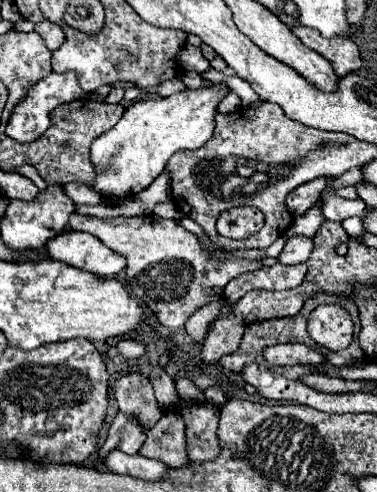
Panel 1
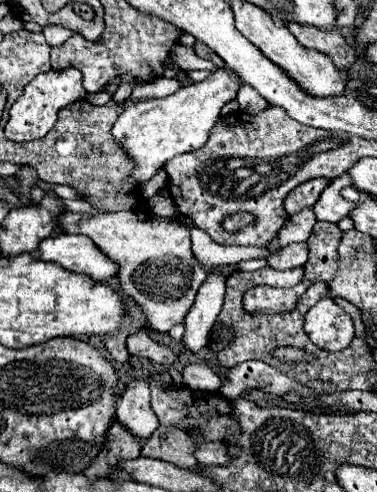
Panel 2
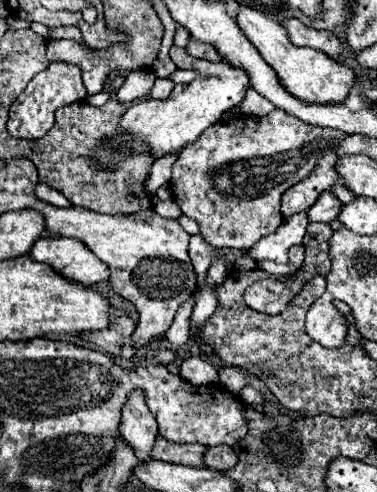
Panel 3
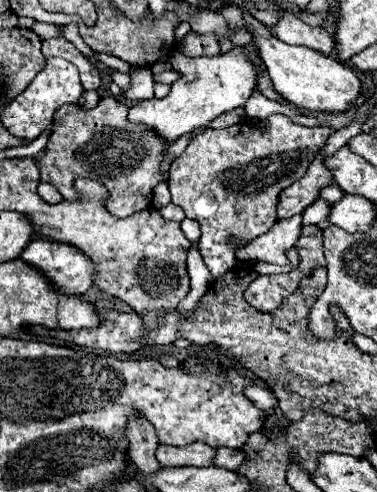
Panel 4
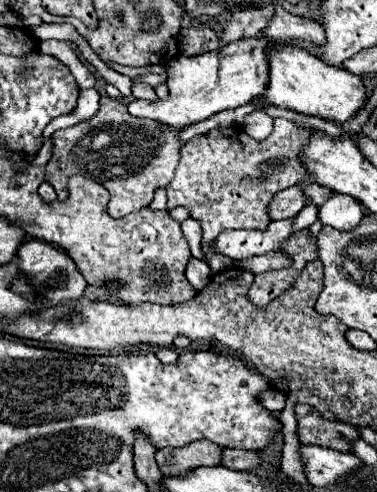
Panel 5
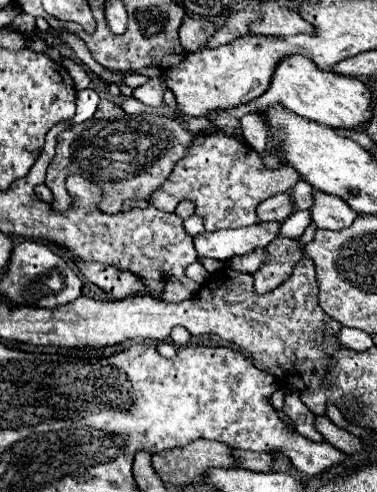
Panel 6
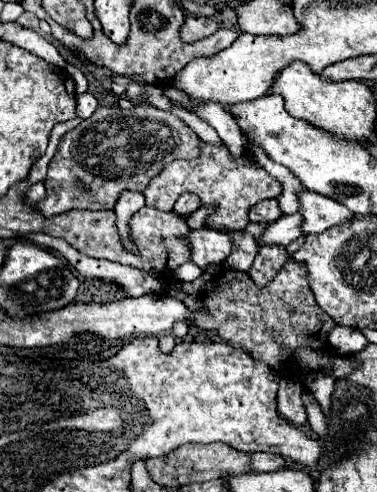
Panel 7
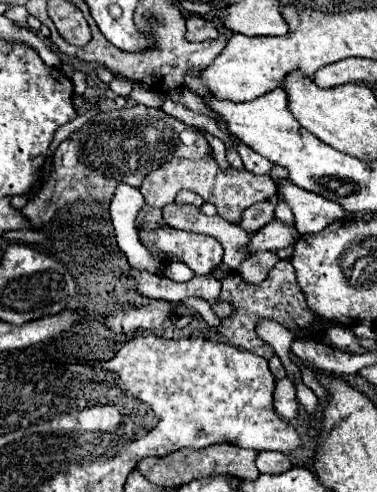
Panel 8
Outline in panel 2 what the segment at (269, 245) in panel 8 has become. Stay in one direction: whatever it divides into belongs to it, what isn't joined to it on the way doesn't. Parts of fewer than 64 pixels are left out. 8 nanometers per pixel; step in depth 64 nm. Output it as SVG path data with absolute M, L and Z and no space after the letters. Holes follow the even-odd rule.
M338 176L330 182L330 186L320 194L314 210L316 220L326 220L326 222L338 222L340 218L348 216L348 208L352 208L354 202L348 202L340 196L340 188L351 186L349 176Z

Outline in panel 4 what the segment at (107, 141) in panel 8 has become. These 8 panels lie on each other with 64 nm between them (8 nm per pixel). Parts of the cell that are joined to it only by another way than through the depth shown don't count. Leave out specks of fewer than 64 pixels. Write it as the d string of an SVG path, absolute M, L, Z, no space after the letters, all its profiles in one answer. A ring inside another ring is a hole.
M102 98L94 110L84 112L78 104L66 104L54 115L54 126L51 129L50 140L46 144L46 156L40 160L40 174L42 182L50 182L58 188L62 198L72 200L76 198L76 190L72 188L72 180L76 178L94 178L102 182L108 192L108 212L116 218L132 216L150 206L152 190L158 182L168 180L168 172L160 170L162 160L168 154L168 144L156 136L156 132L144 124L134 124L128 120L128 106L116 98Z

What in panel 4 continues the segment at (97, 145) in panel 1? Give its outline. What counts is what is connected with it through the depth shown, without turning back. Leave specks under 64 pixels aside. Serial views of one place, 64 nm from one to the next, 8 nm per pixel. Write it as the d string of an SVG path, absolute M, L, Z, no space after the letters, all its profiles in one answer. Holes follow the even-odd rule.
M252 42L246 46L234 46L232 50L212 58L208 56L188 58L180 50L172 50L170 64L176 72L180 72L180 78L172 82L170 94L162 100L136 102L128 114L132 122L152 126L160 134L160 138L164 138L166 142L174 142L182 134L192 132L200 126L206 126L210 120L214 120L222 112L244 106L246 100L256 90L260 70L264 68L260 54Z

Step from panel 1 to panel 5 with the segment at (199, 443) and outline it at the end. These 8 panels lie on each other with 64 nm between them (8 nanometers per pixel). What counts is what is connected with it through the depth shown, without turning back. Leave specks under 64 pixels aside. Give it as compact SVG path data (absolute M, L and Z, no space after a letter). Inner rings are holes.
M224 450L222 464L232 470L256 470L262 464L262 456L252 450Z

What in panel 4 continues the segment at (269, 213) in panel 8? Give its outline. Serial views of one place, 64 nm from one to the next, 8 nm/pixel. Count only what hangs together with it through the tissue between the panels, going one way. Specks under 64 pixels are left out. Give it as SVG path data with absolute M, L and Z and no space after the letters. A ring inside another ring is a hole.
M320 160L308 166L308 172L300 182L294 182L279 194L277 217L279 220L302 214L316 198L320 188L328 186L328 172L320 168Z

